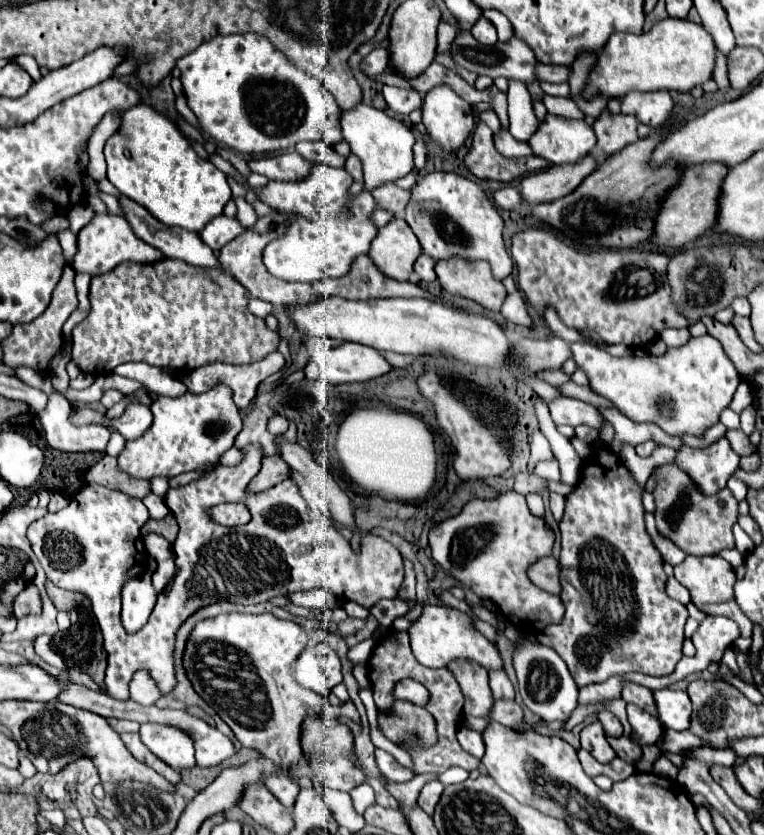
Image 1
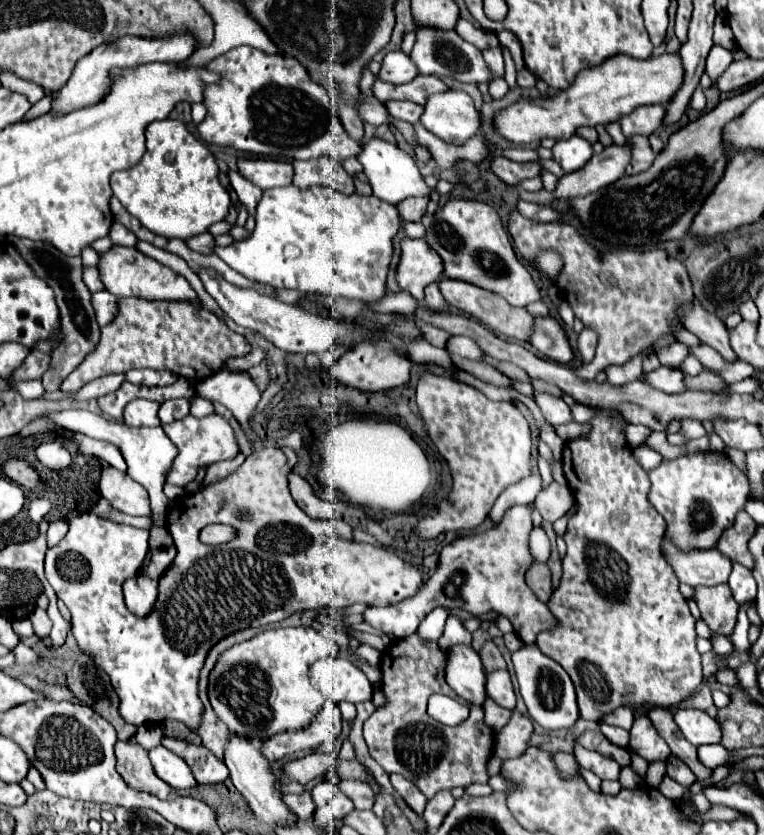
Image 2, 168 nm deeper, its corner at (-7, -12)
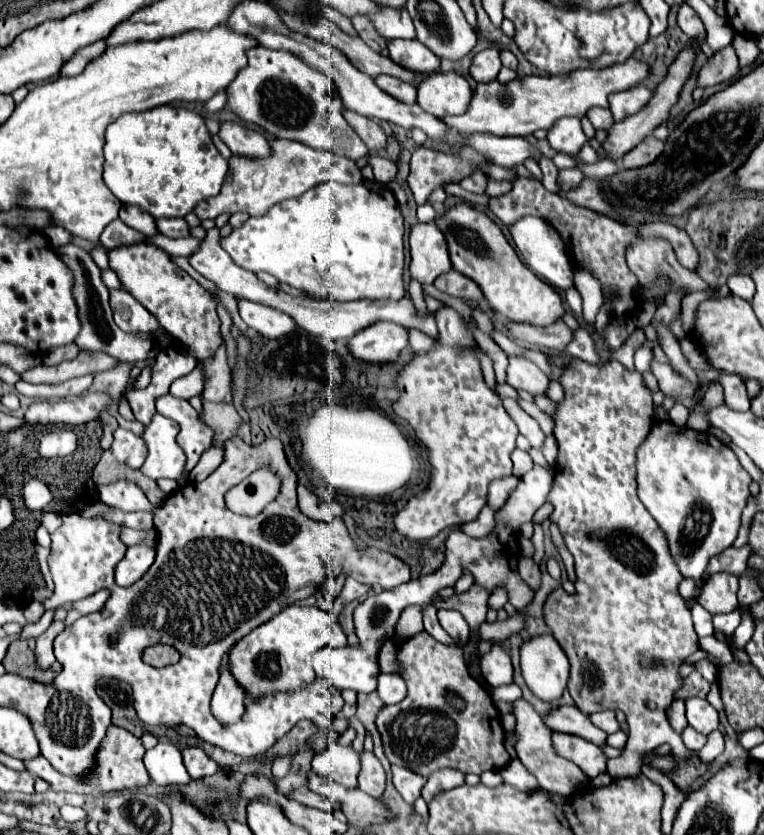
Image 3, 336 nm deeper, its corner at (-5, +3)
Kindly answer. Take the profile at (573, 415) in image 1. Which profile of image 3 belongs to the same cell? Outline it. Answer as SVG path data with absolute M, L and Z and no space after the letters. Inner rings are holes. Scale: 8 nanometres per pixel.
M509 355L507 383L511 387L515 387L515 389L525 389L531 395L543 395L547 385L549 385L549 379L527 357L523 357L523 355Z

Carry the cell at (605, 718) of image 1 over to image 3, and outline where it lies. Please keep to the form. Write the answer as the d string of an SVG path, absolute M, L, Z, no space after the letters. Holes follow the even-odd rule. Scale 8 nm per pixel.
M599 711L599 713L593 713L591 715L591 723L595 727L599 727L601 731L605 731L605 733L619 731L619 723L615 719L615 711Z

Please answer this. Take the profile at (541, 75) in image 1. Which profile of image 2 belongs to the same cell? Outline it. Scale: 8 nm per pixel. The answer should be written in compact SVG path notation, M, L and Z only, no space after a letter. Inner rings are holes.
M521 70L521 72L517 72L517 84L521 86L521 88L533 88L535 84L537 84L537 76L531 72L531 70Z

